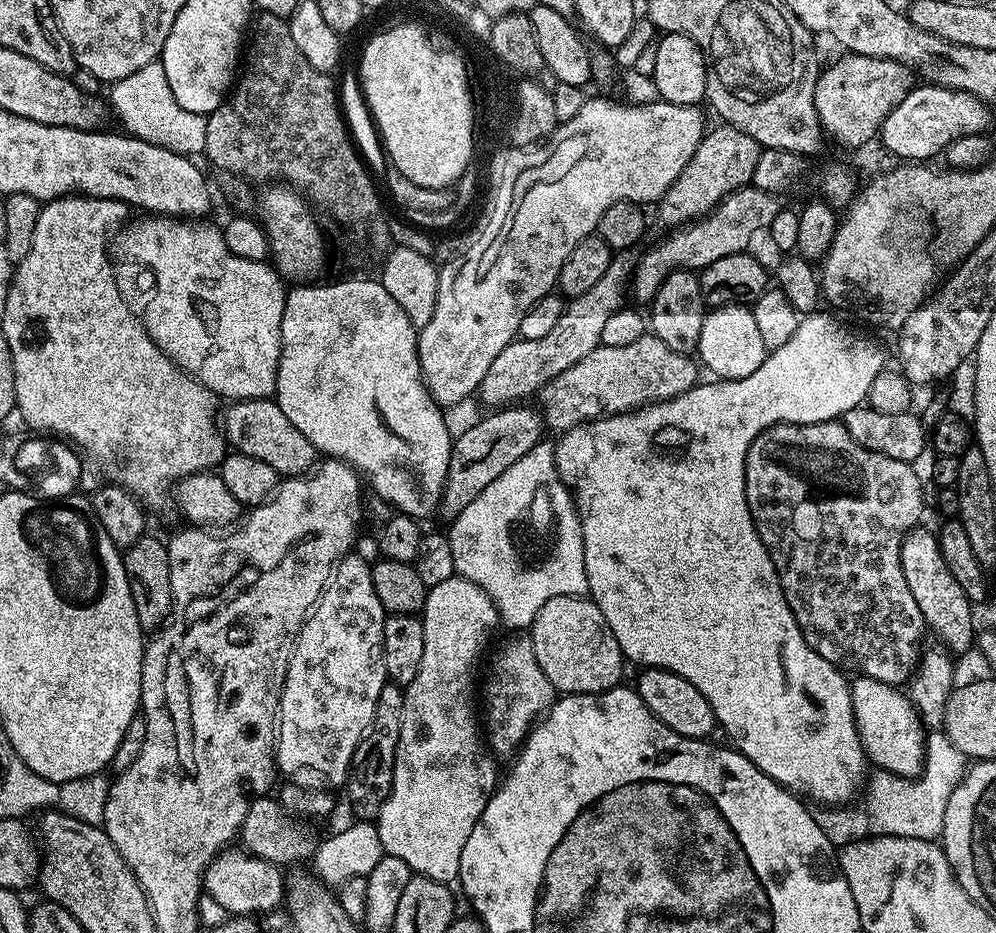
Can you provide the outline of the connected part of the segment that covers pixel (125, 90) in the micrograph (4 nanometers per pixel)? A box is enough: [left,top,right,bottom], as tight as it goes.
[108,63,206,157]

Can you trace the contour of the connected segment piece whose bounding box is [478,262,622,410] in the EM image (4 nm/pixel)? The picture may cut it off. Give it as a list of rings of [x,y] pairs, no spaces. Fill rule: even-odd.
[[[614,262],[608,267],[606,274],[602,274],[602,278],[598,282],[594,282],[594,286],[590,286],[590,290],[586,290],[586,294],[571,297],[567,301],[566,307],[557,322],[551,327],[551,331],[548,331],[542,338],[513,340],[506,346],[506,350],[502,350],[502,354],[498,354],[498,358],[494,358],[494,362],[490,362],[490,370],[486,370],[486,378],[482,378],[478,389],[478,397],[480,396],[481,402],[488,407],[488,410],[499,410],[505,406],[515,405],[517,402],[527,401],[524,400],[527,396],[546,389],[554,378],[558,378],[558,374],[570,370],[570,366],[574,366],[574,362],[582,362],[582,358],[586,358],[586,354],[590,354],[594,349],[600,347],[606,318],[610,318],[610,314],[614,314],[621,306],[620,268],[619,263]]]

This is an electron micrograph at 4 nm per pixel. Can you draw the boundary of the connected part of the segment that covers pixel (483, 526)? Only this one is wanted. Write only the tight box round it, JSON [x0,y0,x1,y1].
[446,438,588,629]

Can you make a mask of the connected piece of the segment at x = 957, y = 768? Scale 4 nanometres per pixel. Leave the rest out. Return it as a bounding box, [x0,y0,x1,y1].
[826,735,966,846]

